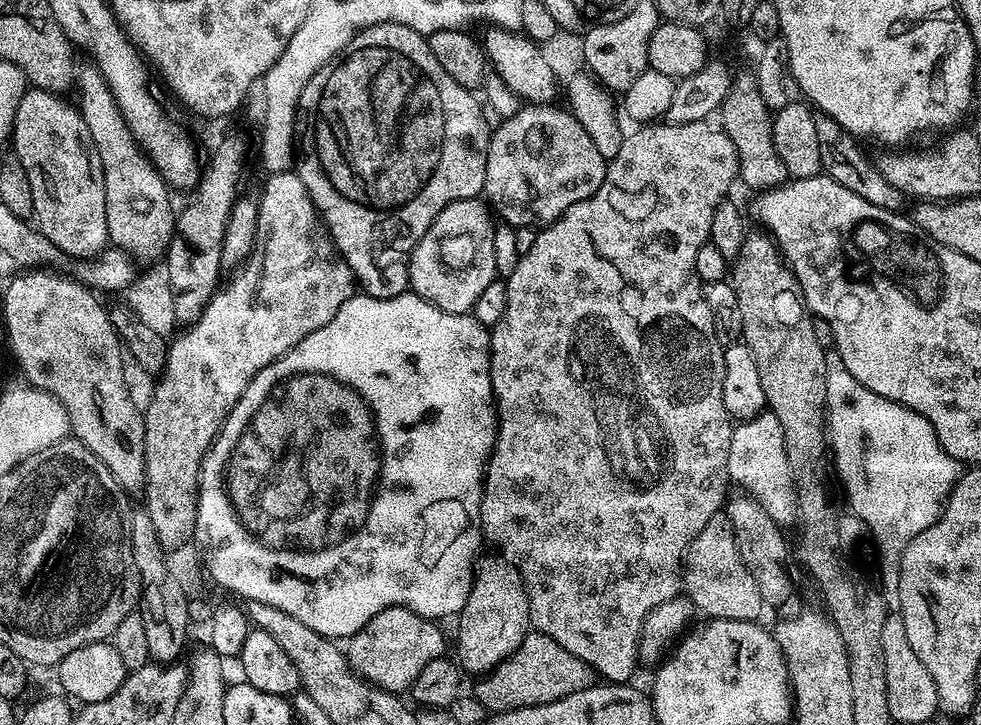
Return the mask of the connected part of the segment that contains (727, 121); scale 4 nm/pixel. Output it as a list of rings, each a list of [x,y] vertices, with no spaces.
[[[737,75],[732,82],[732,89],[726,94],[722,111],[718,120],[722,125],[724,133],[734,142],[740,170],[739,179],[744,179],[744,184],[748,188],[755,190],[769,190],[779,188],[782,184],[787,184],[790,177],[786,166],[782,166],[782,158],[774,150],[774,130],[772,129],[773,109],[762,102],[762,94],[758,90],[758,82],[755,75]]]

